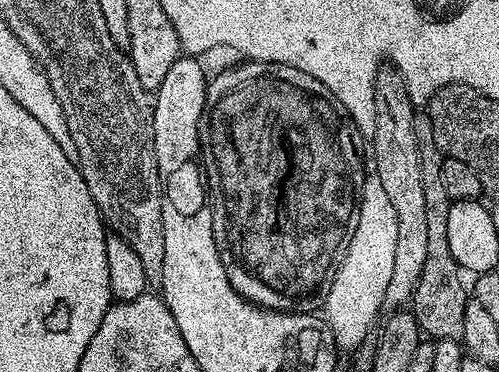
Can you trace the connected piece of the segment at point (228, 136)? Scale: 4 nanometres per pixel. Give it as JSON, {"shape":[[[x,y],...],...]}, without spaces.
{"shape":[[[265,64],[263,71],[255,79],[237,81],[230,93],[225,93],[217,102],[210,104],[201,117],[198,127],[200,141],[199,157],[203,162],[203,172],[208,187],[215,194],[215,215],[213,216],[213,237],[215,247],[221,256],[227,278],[235,291],[249,302],[265,309],[276,309],[279,312],[313,313],[320,297],[324,296],[326,287],[335,279],[338,267],[348,250],[348,243],[356,235],[358,222],[362,220],[361,192],[365,189],[365,161],[361,158],[363,138],[357,130],[346,107],[332,93],[325,93],[325,86],[316,79],[309,81],[307,72],[293,73],[293,69],[277,69],[274,65]]]}

